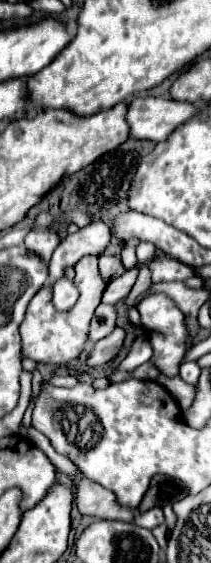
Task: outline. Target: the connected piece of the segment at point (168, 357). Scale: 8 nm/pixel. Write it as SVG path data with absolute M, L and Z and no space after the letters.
M155 294L145 298L139 306L139 316L141 316L141 324L147 330L151 348L153 348L153 366L157 366L161 372L165 372L167 376L175 376L179 374L179 362L183 358L183 354L187 352L187 340L189 340L189 332L187 326L183 322L183 312L177 308L177 304L165 296L165 294Z

